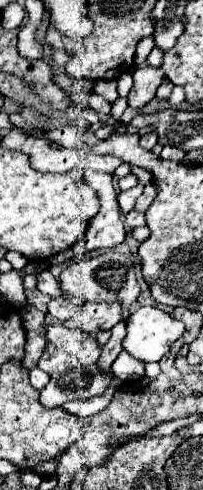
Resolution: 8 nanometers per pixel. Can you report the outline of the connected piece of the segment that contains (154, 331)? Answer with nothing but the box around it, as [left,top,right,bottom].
[122,306,184,362]

